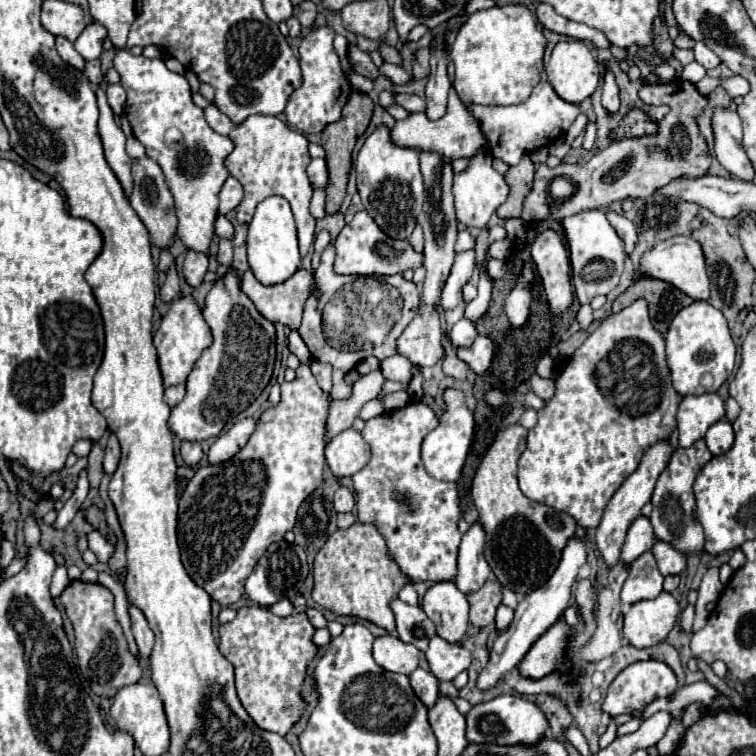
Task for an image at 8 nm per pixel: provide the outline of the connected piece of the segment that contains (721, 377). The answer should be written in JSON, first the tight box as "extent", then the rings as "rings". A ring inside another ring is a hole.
{"extent":[665,301,737,397],"rings":[[[693,301],[691,305],[683,307],[683,311],[675,315],[675,319],[671,319],[671,327],[665,335],[665,345],[673,387],[681,397],[705,393],[705,389],[699,385],[703,373],[713,375],[713,387],[709,391],[717,391],[733,373],[737,347],[731,339],[727,319],[723,319],[723,313],[711,307],[707,301]]]}

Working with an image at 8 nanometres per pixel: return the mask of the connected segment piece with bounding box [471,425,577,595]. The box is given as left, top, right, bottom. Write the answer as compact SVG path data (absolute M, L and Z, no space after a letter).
M511 425L497 433L493 445L485 453L471 483L471 499L479 513L479 523L485 529L483 555L499 579L499 583L517 595L527 595L547 583L557 569L561 549L575 533L575 519L555 511L543 503L529 501L517 485L517 459L527 447L527 429Z

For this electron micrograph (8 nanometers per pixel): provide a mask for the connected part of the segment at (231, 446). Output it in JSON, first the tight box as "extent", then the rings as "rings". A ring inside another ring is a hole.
{"extent":[209,417,255,465],"rings":[[[251,417],[235,423],[229,431],[219,435],[217,441],[211,445],[209,463],[211,465],[219,465],[219,463],[231,459],[233,455],[237,455],[239,449],[247,443],[247,439],[251,437],[253,431],[255,431],[255,421]]]}

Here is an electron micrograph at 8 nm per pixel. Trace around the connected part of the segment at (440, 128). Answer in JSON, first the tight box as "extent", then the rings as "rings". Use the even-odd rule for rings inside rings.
{"extent":[391,89,485,159],"rings":[[[453,89],[449,93],[447,113],[441,119],[431,121],[431,119],[427,119],[425,113],[411,113],[407,119],[395,123],[391,137],[401,147],[413,147],[419,151],[437,151],[449,159],[473,157],[485,149],[483,131],[479,131],[479,123],[475,123],[475,115],[471,115],[471,111],[467,111],[467,107],[459,101],[459,97]]]}

